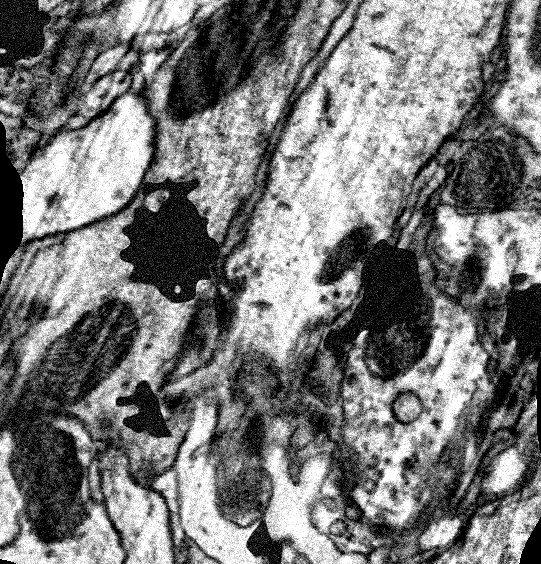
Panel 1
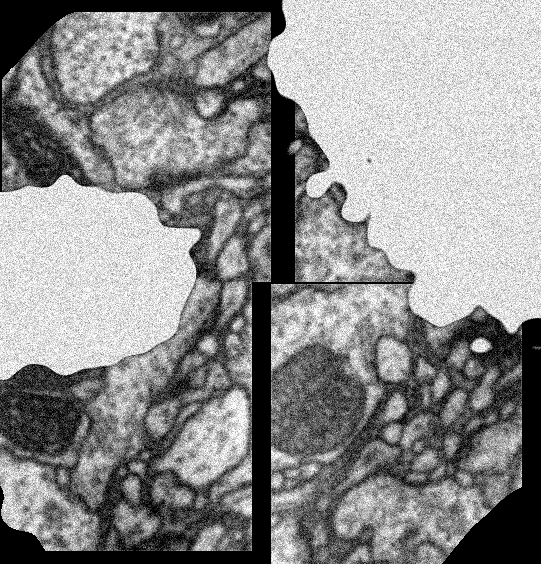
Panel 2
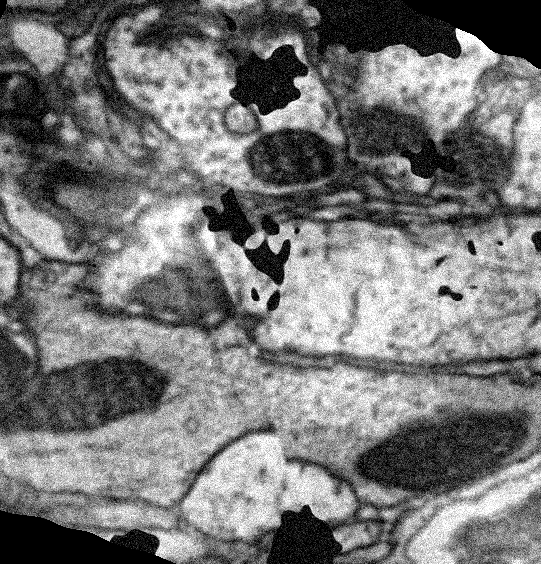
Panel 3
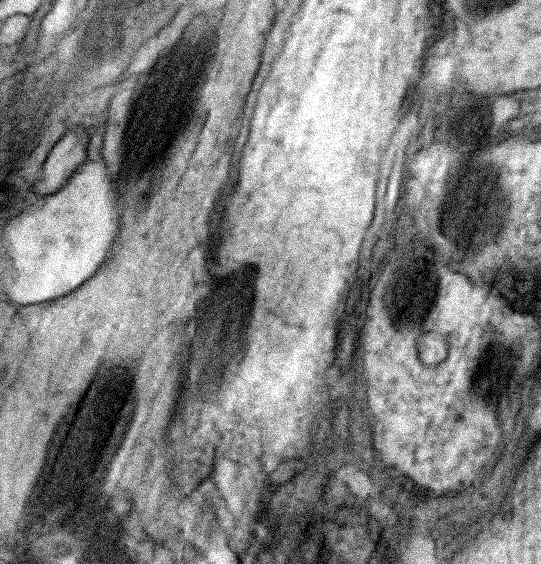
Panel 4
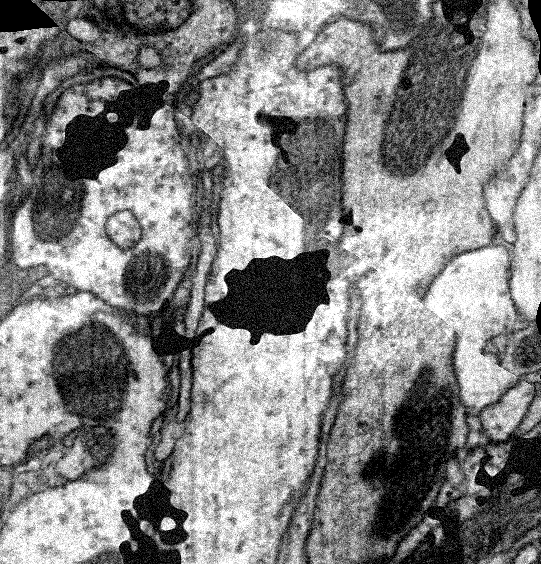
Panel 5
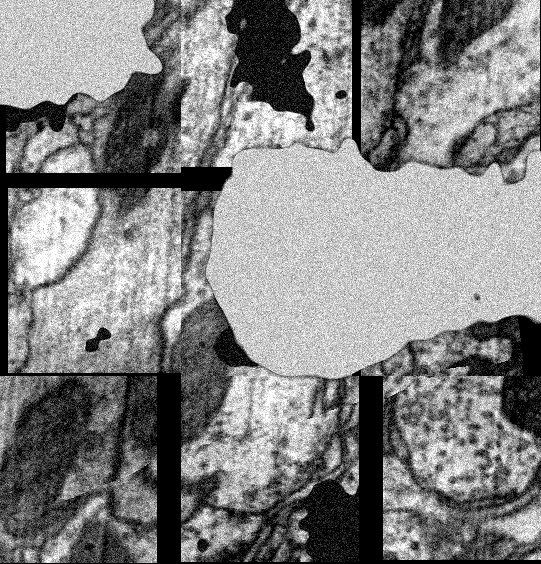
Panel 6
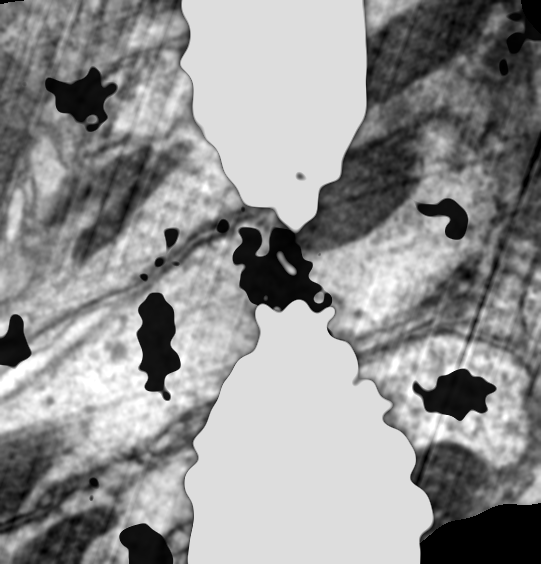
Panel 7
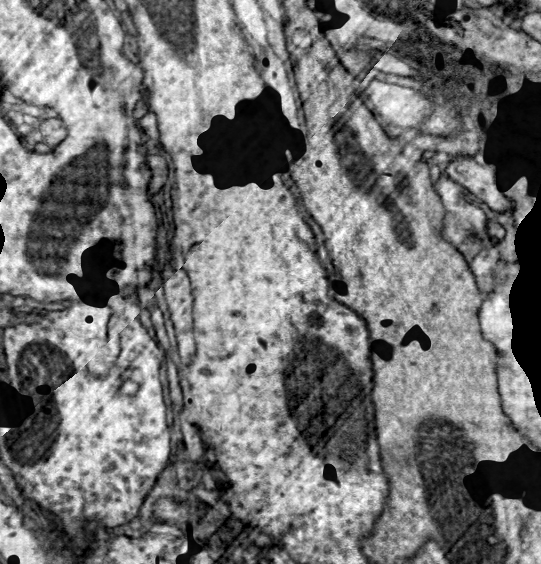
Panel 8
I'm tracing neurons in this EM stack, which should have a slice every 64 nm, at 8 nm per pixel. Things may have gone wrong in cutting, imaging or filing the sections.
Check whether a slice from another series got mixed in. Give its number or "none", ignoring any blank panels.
2

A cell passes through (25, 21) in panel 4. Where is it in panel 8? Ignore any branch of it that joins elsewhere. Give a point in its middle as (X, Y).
(535, 25)

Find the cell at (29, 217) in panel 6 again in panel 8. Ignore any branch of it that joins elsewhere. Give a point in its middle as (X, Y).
(464, 225)

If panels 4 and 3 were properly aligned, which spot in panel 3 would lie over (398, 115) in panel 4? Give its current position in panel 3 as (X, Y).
(456, 224)

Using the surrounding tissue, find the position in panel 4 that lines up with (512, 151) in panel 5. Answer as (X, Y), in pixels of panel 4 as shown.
(1, 397)

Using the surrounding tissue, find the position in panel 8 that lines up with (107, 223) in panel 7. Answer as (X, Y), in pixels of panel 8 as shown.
(353, 149)

